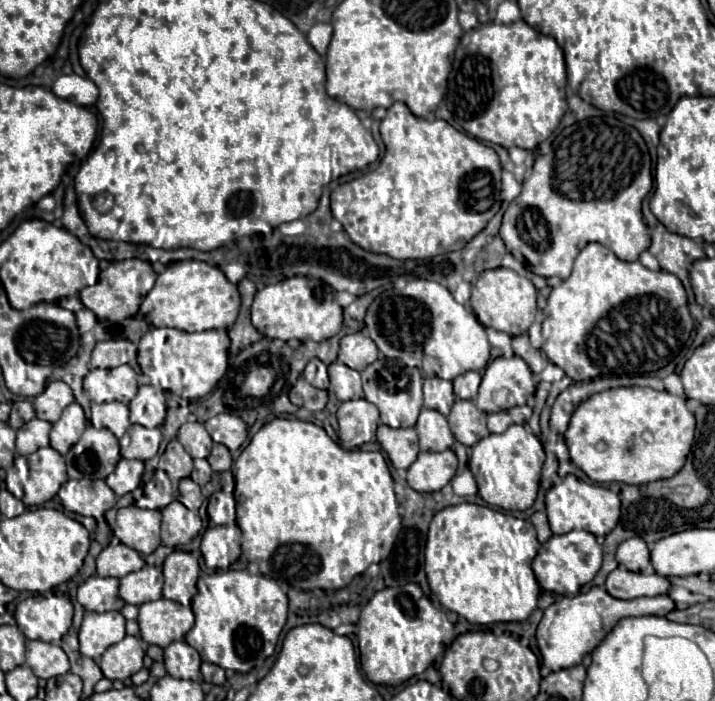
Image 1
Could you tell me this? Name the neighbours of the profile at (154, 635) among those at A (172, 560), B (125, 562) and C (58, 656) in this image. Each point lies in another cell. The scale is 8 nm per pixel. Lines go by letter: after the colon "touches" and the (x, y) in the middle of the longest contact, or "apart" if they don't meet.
A: touches (176, 602)
B: apart
C: apart

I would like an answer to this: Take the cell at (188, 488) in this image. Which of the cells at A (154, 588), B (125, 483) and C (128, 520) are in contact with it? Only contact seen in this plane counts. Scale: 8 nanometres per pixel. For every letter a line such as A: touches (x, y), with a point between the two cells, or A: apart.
A: apart
B: apart
C: apart

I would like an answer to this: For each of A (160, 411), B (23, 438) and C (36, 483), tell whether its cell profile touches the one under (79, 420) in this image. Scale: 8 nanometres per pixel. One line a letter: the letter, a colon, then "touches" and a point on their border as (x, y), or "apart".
A: apart
B: touches (49, 434)
C: touches (57, 451)

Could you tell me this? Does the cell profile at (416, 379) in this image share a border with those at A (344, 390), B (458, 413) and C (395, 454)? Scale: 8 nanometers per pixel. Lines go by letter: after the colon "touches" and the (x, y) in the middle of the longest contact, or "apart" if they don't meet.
A: touches (362, 385)
B: apart
C: touches (397, 427)

